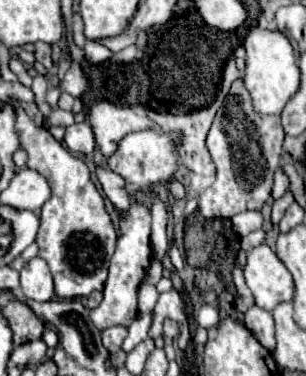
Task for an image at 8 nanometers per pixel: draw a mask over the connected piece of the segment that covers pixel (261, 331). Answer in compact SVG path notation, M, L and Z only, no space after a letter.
M250 306L244 312L244 324L246 328L258 338L258 342L268 348L274 350L276 340L274 340L274 318L270 312L258 308L258 306Z

